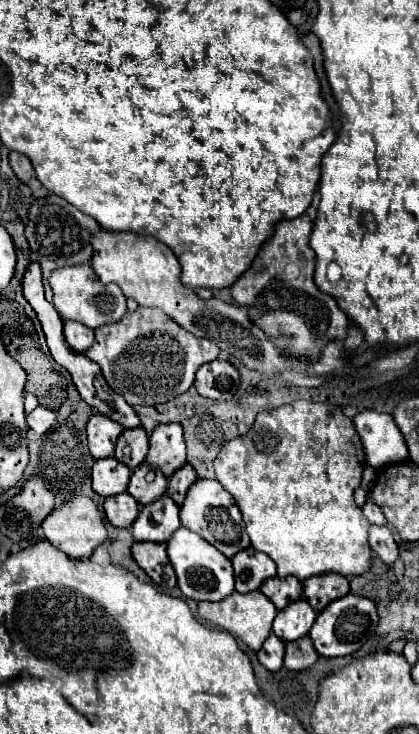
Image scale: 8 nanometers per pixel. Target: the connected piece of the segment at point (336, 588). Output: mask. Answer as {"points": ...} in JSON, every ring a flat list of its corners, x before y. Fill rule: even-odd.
{"points":[[323,573,323,575,313,575,313,579,303,583,305,599,311,603,311,607,321,613,331,601,343,597,349,593,349,581,343,575,333,575,333,573]]}

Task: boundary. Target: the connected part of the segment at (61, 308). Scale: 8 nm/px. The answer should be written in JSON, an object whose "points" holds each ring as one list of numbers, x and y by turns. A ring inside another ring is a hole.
{"points":[[87,263,85,267,59,267,57,271,51,271,49,285,53,289,53,305,57,313,65,319,79,321,91,329,97,329,99,325,105,325,105,323,115,323,127,311,127,301,121,289,115,283,103,285,97,279,93,267]]}

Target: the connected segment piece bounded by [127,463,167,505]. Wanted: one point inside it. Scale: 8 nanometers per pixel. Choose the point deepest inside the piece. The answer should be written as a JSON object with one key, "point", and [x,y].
{"point":[144,492]}

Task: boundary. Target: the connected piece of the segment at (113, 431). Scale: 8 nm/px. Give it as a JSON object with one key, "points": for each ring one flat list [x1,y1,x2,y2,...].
{"points":[[91,415,87,421,87,439,89,439,89,451,95,459,113,457,117,437,123,433,123,427,113,423,113,419,105,415]]}

